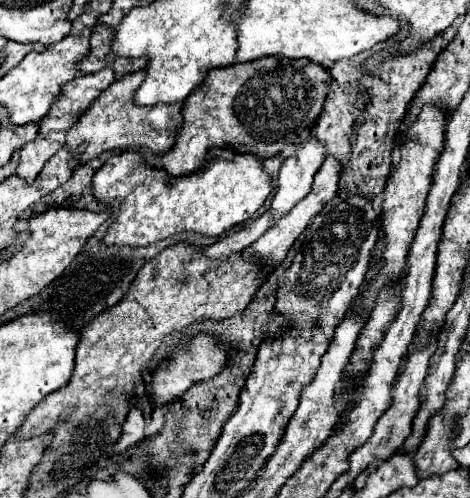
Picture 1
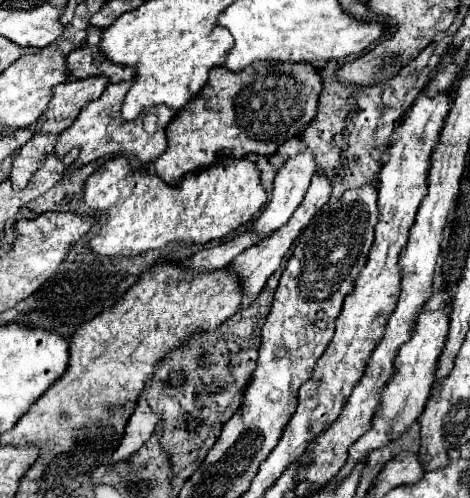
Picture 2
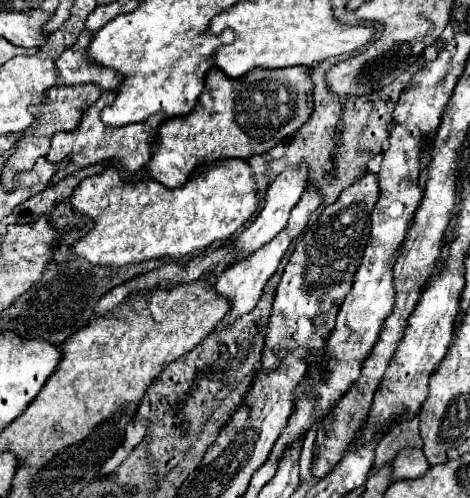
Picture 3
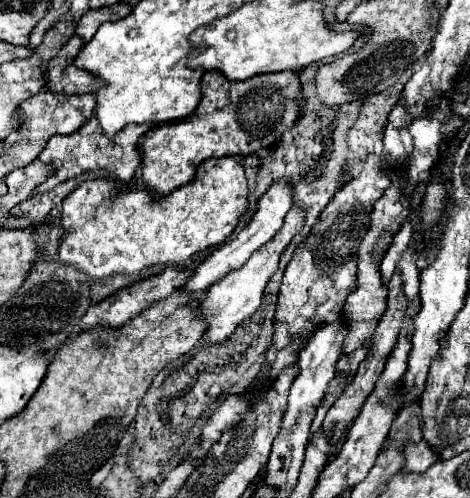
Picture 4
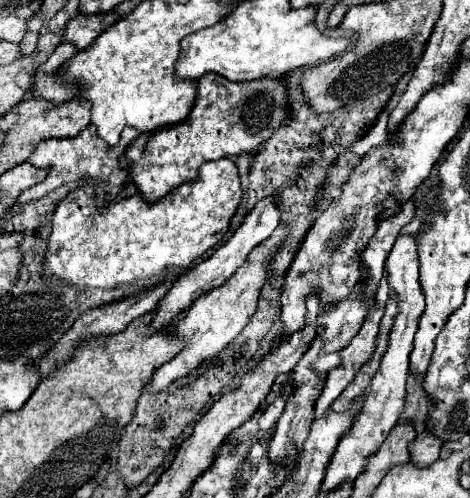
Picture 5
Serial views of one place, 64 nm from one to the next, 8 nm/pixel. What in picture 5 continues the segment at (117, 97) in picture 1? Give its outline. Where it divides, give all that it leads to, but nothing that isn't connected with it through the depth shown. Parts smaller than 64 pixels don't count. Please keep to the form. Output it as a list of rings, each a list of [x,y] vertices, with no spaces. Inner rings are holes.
[[[88,124],[78,136],[74,138],[50,138],[50,140],[44,140],[38,144],[38,148],[32,152],[32,156],[28,158],[30,164],[38,166],[38,168],[44,168],[48,170],[46,178],[42,182],[38,182],[36,186],[24,190],[20,196],[18,196],[18,204],[26,204],[26,202],[32,202],[32,200],[38,200],[42,196],[46,196],[48,192],[64,186],[64,184],[70,184],[70,182],[78,182],[78,180],[84,180],[84,178],[102,178],[102,182],[106,184],[106,194],[110,198],[116,196],[116,190],[120,192],[122,190],[122,184],[126,184],[128,180],[128,174],[126,170],[120,168],[118,164],[118,158],[122,156],[122,152],[126,150],[126,146],[138,136],[138,132],[134,128],[126,128],[120,136],[120,142],[118,146],[106,146],[104,140],[98,138],[96,134],[96,128],[92,124]]]

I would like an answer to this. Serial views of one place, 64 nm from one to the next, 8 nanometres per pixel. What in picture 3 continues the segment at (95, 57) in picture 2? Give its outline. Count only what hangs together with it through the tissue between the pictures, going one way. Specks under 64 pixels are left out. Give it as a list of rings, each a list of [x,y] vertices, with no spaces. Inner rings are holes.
[[[82,32],[76,40],[76,44],[72,44],[70,48],[66,48],[62,52],[62,56],[54,62],[56,64],[56,72],[60,78],[60,84],[64,86],[80,86],[80,84],[98,84],[104,92],[106,90],[114,90],[122,76],[116,72],[108,72],[106,68],[100,68],[96,64],[92,64],[86,58],[86,48],[92,42],[92,34],[90,32]]]

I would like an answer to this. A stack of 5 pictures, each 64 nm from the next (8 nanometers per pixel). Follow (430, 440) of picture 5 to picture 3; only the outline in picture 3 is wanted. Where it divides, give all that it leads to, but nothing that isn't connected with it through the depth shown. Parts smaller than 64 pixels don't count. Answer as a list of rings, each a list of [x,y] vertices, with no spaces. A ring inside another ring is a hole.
[[[404,448],[396,454],[396,460],[392,462],[392,480],[400,478],[420,478],[430,468],[422,448]]]

